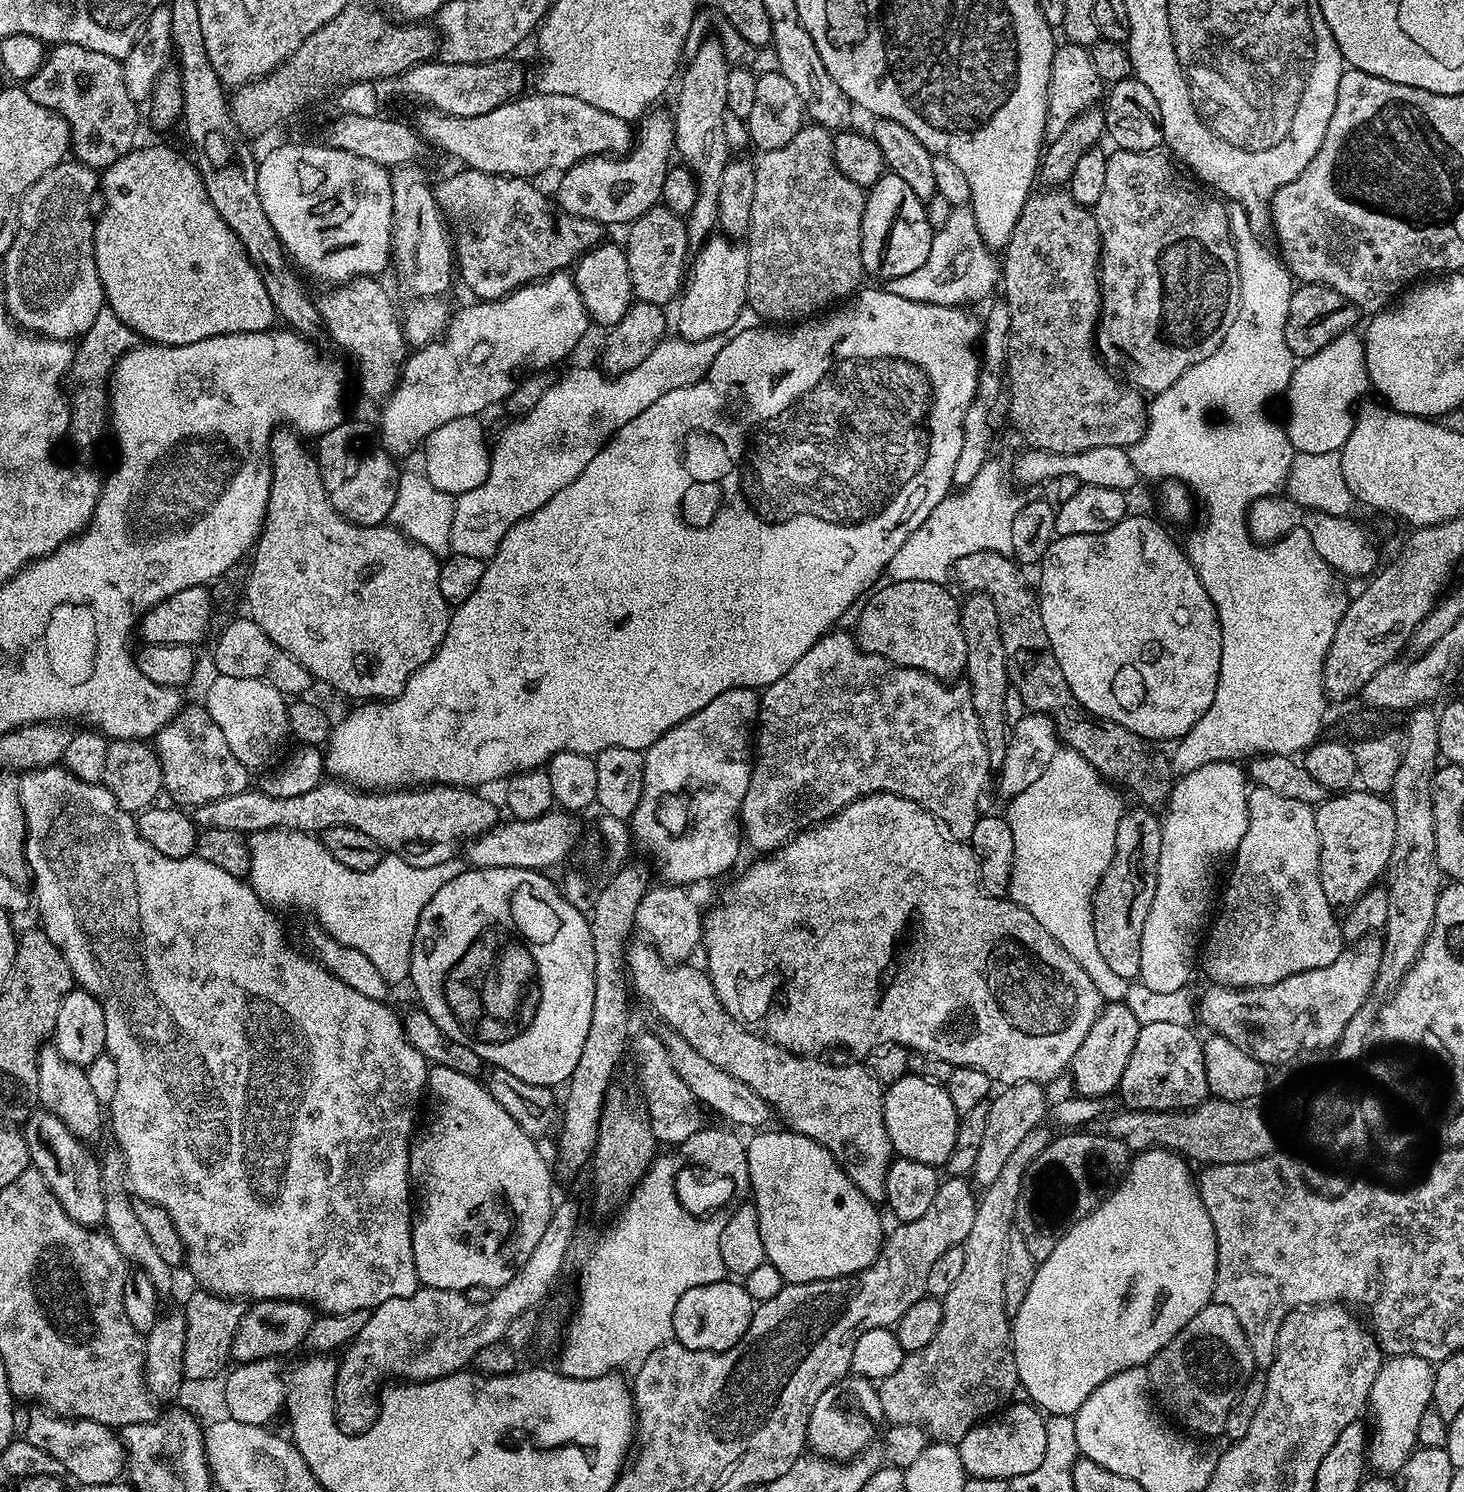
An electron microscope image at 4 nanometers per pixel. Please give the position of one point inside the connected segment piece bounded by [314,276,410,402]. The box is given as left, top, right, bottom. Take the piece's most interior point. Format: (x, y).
(359, 315)

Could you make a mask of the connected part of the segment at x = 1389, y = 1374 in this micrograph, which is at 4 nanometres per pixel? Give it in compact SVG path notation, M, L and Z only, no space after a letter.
M1416 1355L1389 1357L1381 1363L1375 1376L1374 1386L1371 1387L1368 1410L1374 1416L1374 1433L1369 1441L1369 1465L1376 1470L1383 1470L1388 1474L1399 1473L1408 1460L1409 1454L1415 1451L1419 1419L1432 1403L1435 1378L1435 1367L1431 1361L1418 1358Z

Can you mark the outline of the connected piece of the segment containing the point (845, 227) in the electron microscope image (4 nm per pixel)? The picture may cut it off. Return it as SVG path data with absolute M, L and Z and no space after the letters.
M809 123L800 128L798 134L786 142L786 146L760 152L758 158L755 157L752 224L746 237L747 307L753 308L765 321L803 322L815 317L829 306L851 297L861 287L860 279L865 279L860 235L866 192L850 182L850 178L846 178L846 174L842 174L836 165L832 137L833 133L829 129Z

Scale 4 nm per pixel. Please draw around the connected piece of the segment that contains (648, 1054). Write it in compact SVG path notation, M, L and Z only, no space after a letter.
M640 1036L636 1040L636 1068L640 1071L638 1092L645 1106L648 1116L652 1120L652 1132L661 1145L672 1144L678 1146L690 1138L690 1134L698 1134L698 1130L705 1127L706 1120L700 1110L695 1094L678 1078L678 1070L670 1062L670 1053L666 1050L663 1039L657 1036Z

